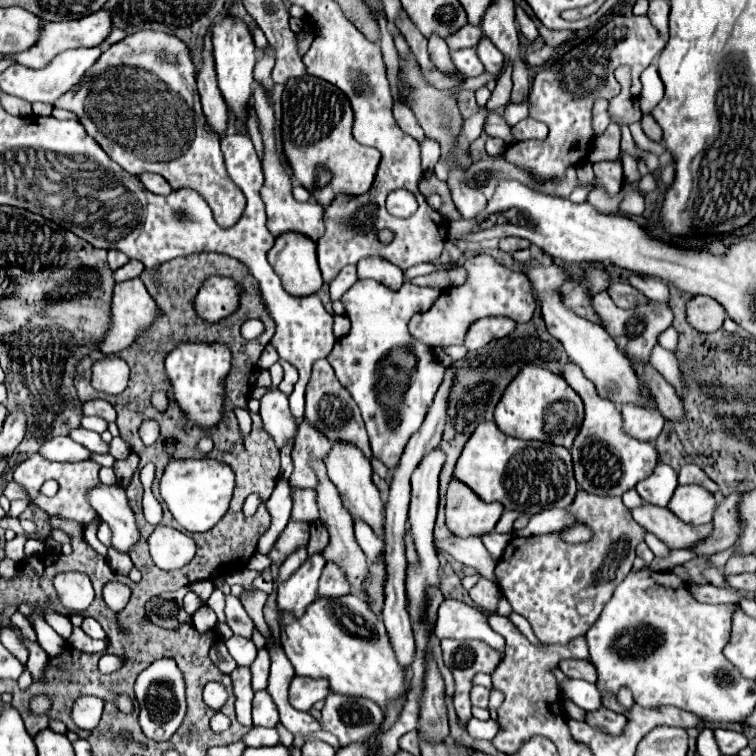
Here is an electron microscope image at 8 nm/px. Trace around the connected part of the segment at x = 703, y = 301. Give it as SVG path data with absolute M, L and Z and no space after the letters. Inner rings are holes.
M694 296L688 306L688 322L692 328L696 328L698 332L716 332L722 328L724 320L726 320L726 312L724 306L716 300L712 300L710 296Z

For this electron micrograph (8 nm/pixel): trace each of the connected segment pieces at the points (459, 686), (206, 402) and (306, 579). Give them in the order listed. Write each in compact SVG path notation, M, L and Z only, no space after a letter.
M442 640L444 664L454 674L456 694L454 708L462 722L470 720L470 688L472 676L476 672L492 674L496 666L502 662L502 652L496 652L488 644L480 640Z
M184 342L166 356L166 376L172 384L174 402L182 410L188 422L200 428L214 428L224 420L224 400L226 400L226 378L232 368L232 352L226 344L214 342Z
M314 554L290 576L290 580L286 580L278 586L276 602L278 602L280 612L290 612L296 618L304 616L308 604L312 604L312 600L316 600L318 578L320 578L324 564L326 564L324 556Z

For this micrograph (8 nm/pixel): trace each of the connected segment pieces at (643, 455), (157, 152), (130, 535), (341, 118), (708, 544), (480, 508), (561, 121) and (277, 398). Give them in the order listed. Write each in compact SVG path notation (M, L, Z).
M566 362L562 366L562 376L578 392L586 410L582 428L570 448L576 482L582 490L596 496L622 496L626 490L634 488L640 480L644 480L658 464L656 444L648 444L646 440L632 440L632 436L624 436L622 416L616 404L600 398L596 386L584 376L584 372L574 362Z
M140 30L126 36L124 40L112 44L96 60L96 66L82 76L80 84L56 100L56 108L70 110L78 116L86 132L102 146L102 150L118 162L126 172L140 176L144 172L160 174L168 180L172 190L194 188L210 204L214 218L220 226L228 228L238 222L244 212L246 198L242 190L228 178L224 168L224 158L220 152L220 136L208 130L204 112L200 106L200 96L196 90L196 70L190 60L188 48L170 34Z
M98 484L96 488L90 488L86 492L88 502L98 512L98 516L110 524L112 528L112 546L128 552L140 538L140 532L136 528L134 512L128 506L128 498L122 486L106 486Z
M310 74L292 78L284 86L282 110L284 154L292 166L294 178L310 190L314 200L328 206L340 190L354 196L368 192L376 178L380 152L354 140L352 106L340 88Z
M730 494L728 498L722 498L712 522L714 524L712 532L704 540L700 540L700 544L694 544L688 550L692 550L694 554L714 554L732 546L732 542L740 534L740 524L736 518L738 500L740 500L738 494Z
M450 480L446 492L446 526L452 534L488 534L494 530L502 512L502 504L484 502L460 480Z
M616 14L612 16L594 38L584 40L580 46L570 48L558 60L540 66L532 80L532 90L528 94L530 118L546 122L550 134L544 142L531 140L516 142L504 152L504 160L526 170L536 182L560 182L570 166L578 166L590 152L590 142L594 138L592 130L592 104L598 98L612 100L620 92L620 84L614 78L618 66L632 68L632 94L640 94L640 74L652 62L652 58L664 48L664 40L652 26L648 16Z
M272 388L260 398L260 416L264 430L274 438L278 450L282 450L290 440L296 438L296 418L288 408L288 396L278 388Z

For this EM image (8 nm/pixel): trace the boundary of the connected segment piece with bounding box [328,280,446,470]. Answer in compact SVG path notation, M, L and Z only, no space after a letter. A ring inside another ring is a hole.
M358 280L342 298L352 328L348 336L336 342L328 362L340 384L354 396L362 410L374 458L382 460L390 470L400 462L404 444L420 430L446 372L446 368L434 360L432 348L414 340L406 326L414 314L428 310L438 294L440 288L420 288L410 282L404 282L404 286L394 292L376 280Z

